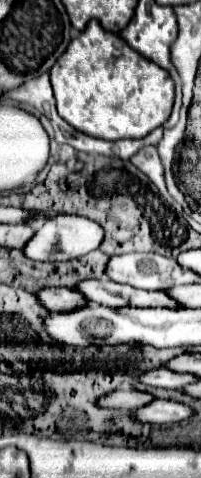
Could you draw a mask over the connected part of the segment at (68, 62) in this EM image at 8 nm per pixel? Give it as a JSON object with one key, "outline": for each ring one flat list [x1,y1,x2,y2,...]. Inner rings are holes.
{"outline":[[89,21,85,31,71,41,53,65,51,85,59,115,85,135,105,141,147,137,169,119,175,99,171,75,131,49,123,37,107,33,99,21]]}

